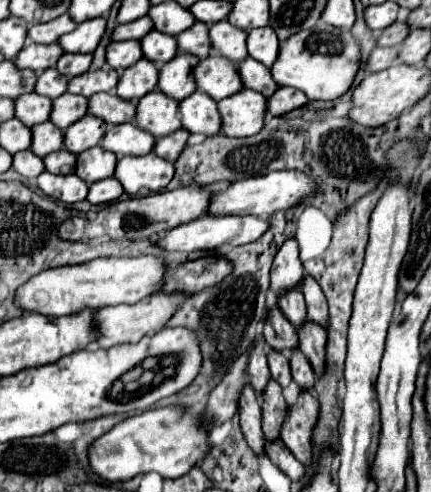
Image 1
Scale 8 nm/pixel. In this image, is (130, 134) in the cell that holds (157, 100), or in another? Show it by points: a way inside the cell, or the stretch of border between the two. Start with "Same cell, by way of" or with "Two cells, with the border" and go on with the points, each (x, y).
Two cells, with the border (135, 122), (136, 124), (138, 124), (140, 128), (148, 130), (149, 133), (152, 133), (156, 137), (156, 139)

